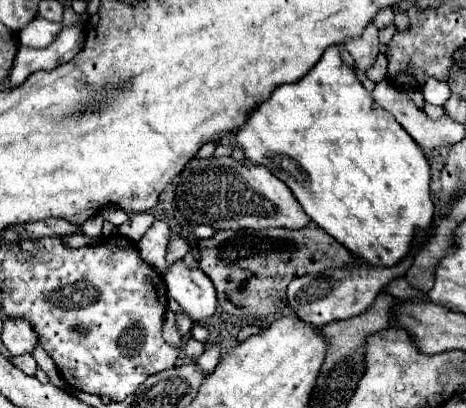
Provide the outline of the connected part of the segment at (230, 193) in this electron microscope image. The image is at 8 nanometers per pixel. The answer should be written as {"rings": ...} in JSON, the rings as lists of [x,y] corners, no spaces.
{"rings":[[[229,156],[189,160],[183,172],[173,180],[173,204],[189,224],[209,224],[217,230],[231,228],[289,228],[301,230],[311,224],[303,206],[297,204],[289,188],[267,168],[247,160],[235,162]]]}

